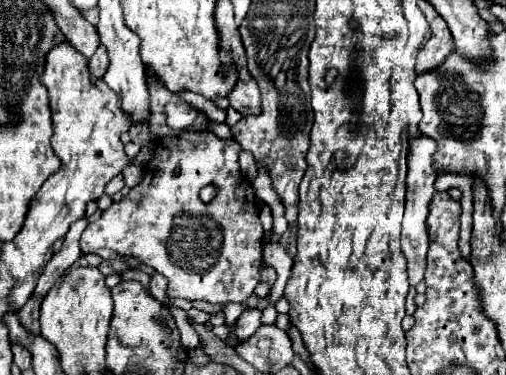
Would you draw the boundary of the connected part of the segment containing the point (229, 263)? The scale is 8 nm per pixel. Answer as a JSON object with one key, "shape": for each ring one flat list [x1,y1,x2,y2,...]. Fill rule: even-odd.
{"shape":[[189,129,173,137,163,137,153,149,153,157,143,165,143,181,133,187,121,201,103,211,97,221,91,221,81,235,81,251,95,253,101,247,113,249,141,259,169,281,167,297,175,299,203,299,209,303,243,303,259,283,263,227,251,183,239,171,239,145,235,139,221,139,211,131],[205,185,217,185,219,193,213,201,203,203,199,191]]}

